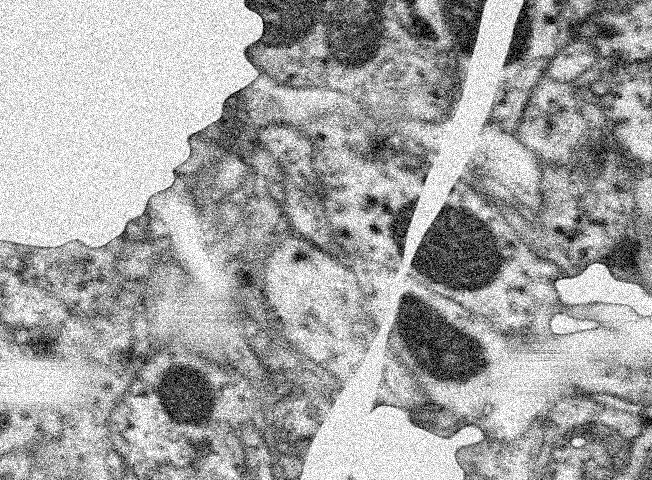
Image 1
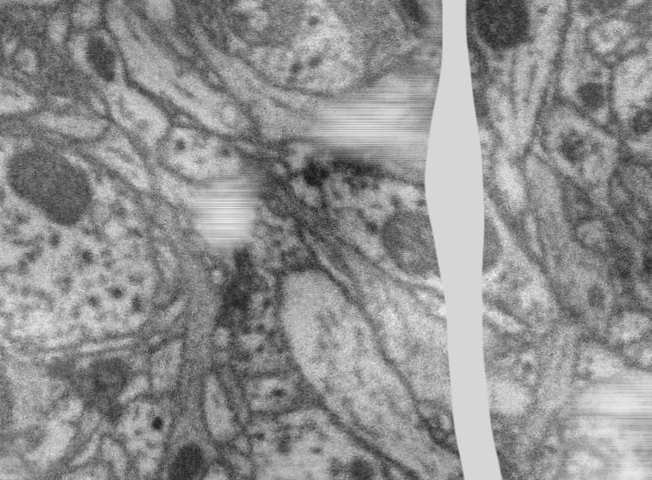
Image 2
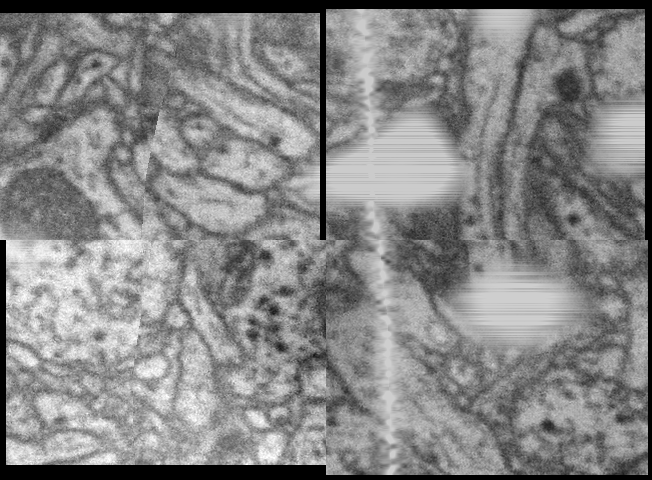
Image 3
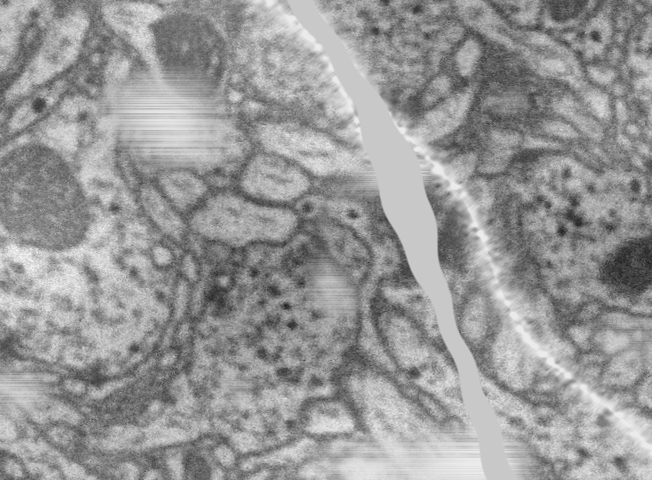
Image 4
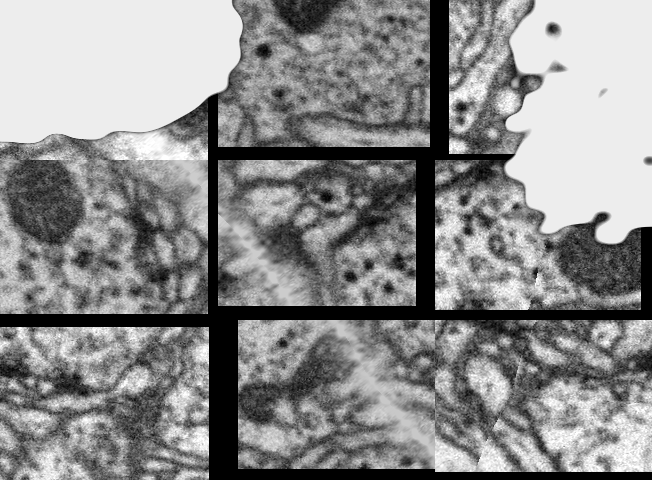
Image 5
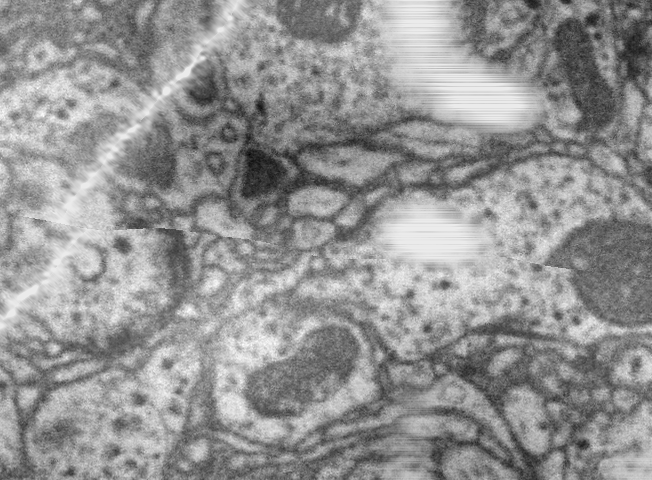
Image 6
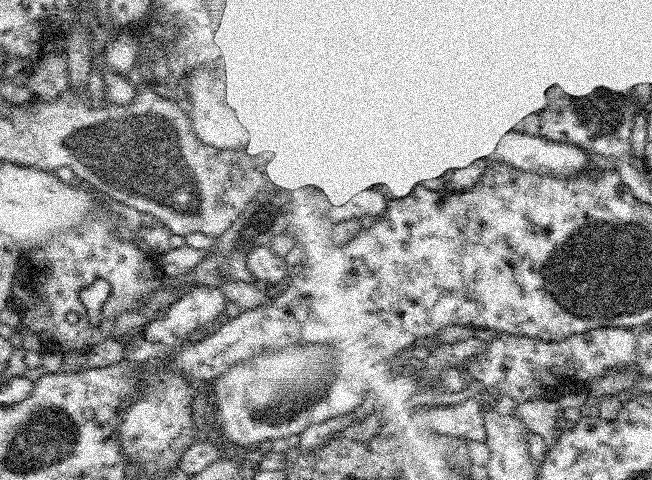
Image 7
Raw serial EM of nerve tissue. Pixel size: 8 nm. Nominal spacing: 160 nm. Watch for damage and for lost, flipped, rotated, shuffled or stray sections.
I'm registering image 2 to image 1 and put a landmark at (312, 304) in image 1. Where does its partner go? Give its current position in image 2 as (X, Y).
(307, 307)

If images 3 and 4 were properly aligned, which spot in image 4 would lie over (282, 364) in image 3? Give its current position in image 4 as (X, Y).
(263, 402)

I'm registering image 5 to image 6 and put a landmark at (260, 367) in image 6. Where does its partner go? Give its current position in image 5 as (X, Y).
(258, 378)

